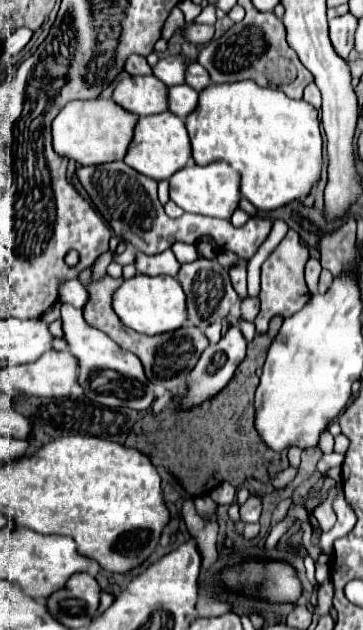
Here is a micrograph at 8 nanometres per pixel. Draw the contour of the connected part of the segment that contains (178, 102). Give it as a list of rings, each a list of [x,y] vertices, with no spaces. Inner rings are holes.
[[[189,85],[169,87],[169,111],[185,119],[197,107],[197,97],[199,93],[195,89],[189,89]]]

